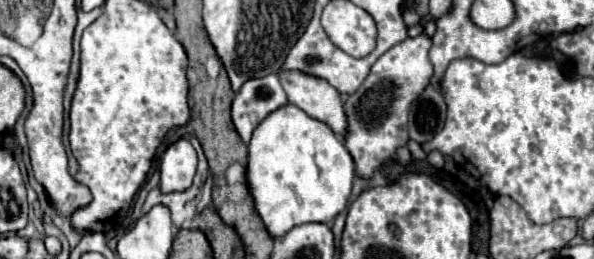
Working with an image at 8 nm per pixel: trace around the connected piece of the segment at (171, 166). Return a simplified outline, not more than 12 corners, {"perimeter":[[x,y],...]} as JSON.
{"perimeter":[[188,139],[160,161],[160,191],[186,191],[198,157]]}

